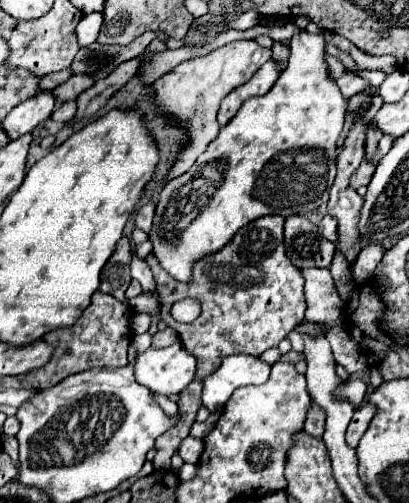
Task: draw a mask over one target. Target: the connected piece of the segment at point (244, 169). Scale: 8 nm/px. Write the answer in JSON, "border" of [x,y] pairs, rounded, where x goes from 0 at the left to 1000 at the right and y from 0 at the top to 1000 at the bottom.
{"border":[[[751,62],[716,70],[707,133],[682,149],[672,173],[648,193],[599,201],[579,229],[540,252],[531,276],[472,324],[472,332],[399,372],[379,412],[364,479],[374,483],[389,527],[428,559],[462,563],[472,555],[472,523],[545,495],[604,443],[648,427],[707,431],[721,423],[756,423],[804,400],[804,376],[819,356],[819,312],[829,304],[824,280],[839,260],[848,197],[839,197],[824,165],[804,157],[790,117],[790,70],[760,70]]]}

